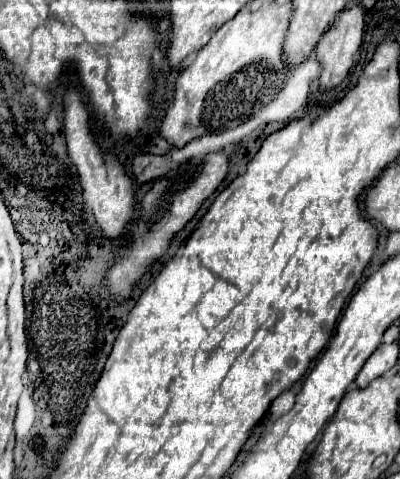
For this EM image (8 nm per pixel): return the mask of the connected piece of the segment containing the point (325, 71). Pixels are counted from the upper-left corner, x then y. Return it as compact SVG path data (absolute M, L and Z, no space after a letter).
M349 4L343 14L339 14L337 22L327 30L327 34L321 38L315 54L321 64L321 76L319 76L319 88L329 90L339 86L351 66L353 58L361 46L363 36L363 10L359 4Z

